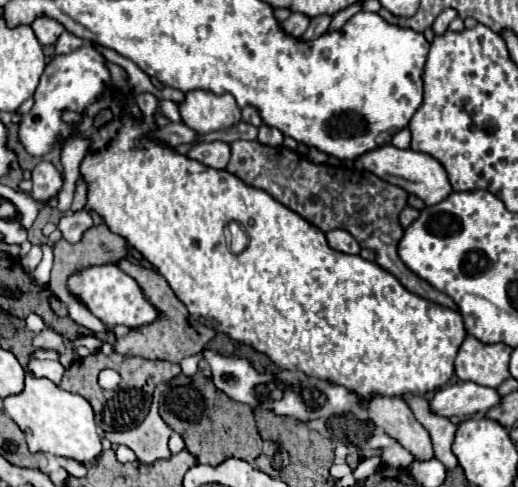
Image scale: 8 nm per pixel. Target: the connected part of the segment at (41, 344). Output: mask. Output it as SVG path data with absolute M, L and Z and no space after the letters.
M46 328L34 336L34 348L36 350L56 350L58 354L62 354L64 352L64 338L60 334L56 334L54 330Z

